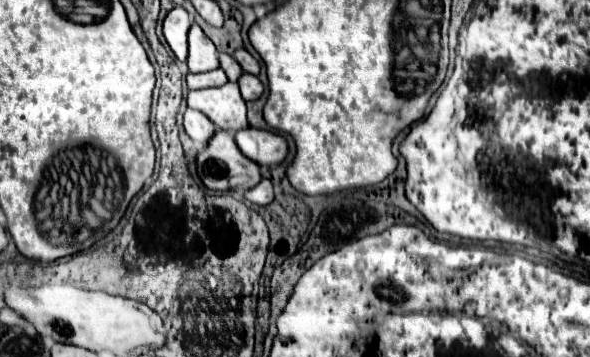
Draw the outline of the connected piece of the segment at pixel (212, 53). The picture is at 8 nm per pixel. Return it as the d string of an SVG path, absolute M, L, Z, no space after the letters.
M193 23L189 31L189 57L187 65L191 73L207 73L219 67L219 53L213 41L201 31L197 23Z

